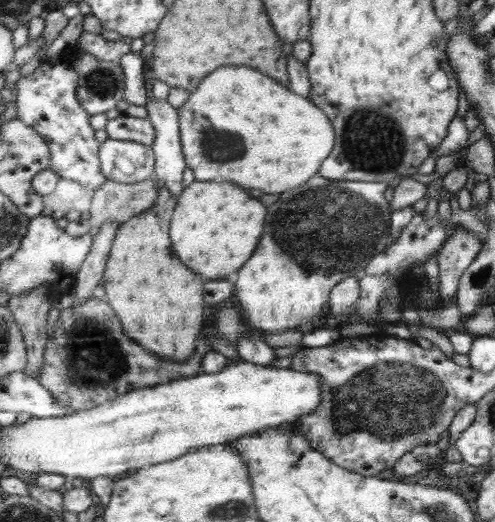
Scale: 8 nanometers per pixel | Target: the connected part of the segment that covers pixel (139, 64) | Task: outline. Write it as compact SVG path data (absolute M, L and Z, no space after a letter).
M129 51L119 61L124 77L124 106L145 106L150 99L143 78L144 60L141 52Z

